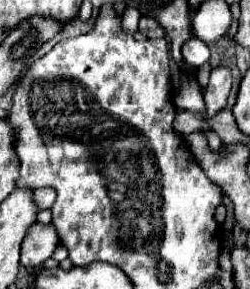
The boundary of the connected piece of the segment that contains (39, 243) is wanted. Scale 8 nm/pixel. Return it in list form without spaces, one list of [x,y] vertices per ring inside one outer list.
[[[32,224],[24,236],[20,250],[20,264],[26,268],[40,266],[58,246],[58,234],[52,224]]]

